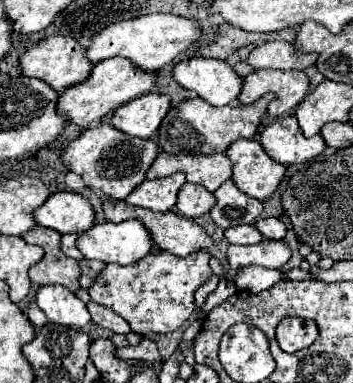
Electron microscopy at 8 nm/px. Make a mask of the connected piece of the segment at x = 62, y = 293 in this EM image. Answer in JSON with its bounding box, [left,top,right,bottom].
[35,286,91,328]

